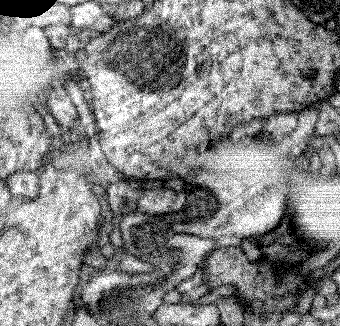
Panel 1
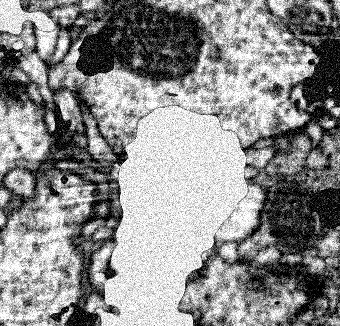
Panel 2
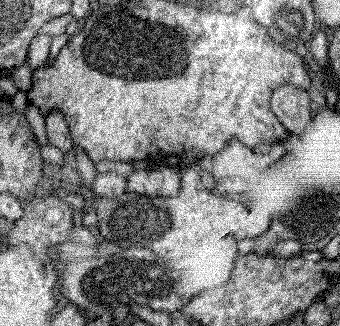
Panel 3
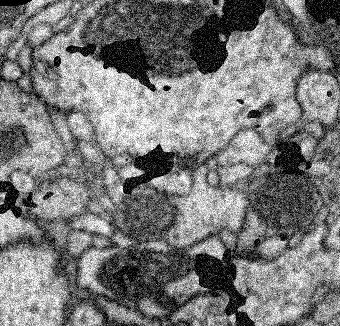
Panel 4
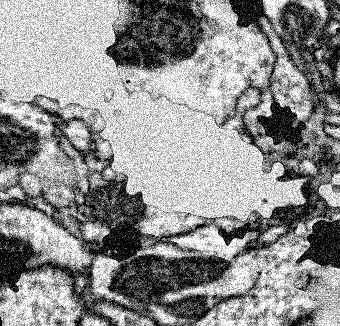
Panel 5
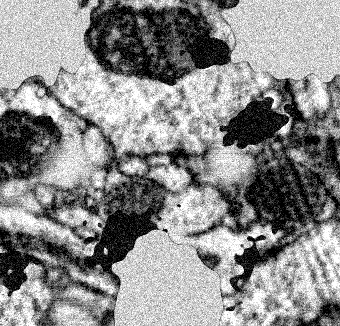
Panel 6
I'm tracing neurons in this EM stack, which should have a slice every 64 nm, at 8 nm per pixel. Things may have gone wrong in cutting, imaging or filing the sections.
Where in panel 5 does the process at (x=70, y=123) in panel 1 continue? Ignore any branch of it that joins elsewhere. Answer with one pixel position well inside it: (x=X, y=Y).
(x=77, y=132)

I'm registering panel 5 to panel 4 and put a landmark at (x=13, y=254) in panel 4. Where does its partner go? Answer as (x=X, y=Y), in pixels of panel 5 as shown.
(x=44, y=267)

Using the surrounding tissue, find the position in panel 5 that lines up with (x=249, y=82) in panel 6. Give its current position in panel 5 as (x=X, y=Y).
(x=236, y=76)

